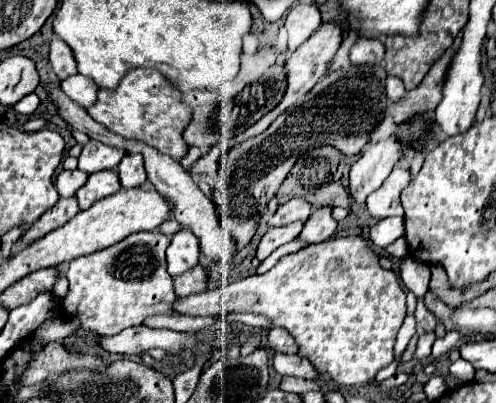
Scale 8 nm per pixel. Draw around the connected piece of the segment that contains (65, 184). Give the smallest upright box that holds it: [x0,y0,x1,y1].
[56,169,88,197]

